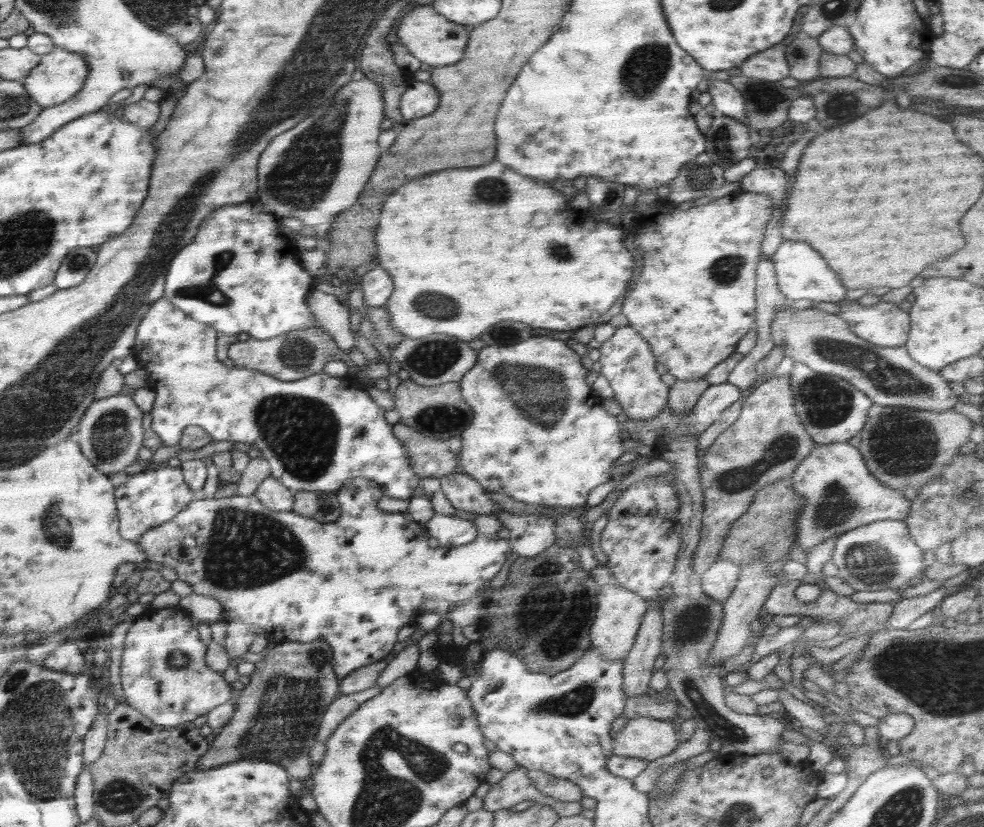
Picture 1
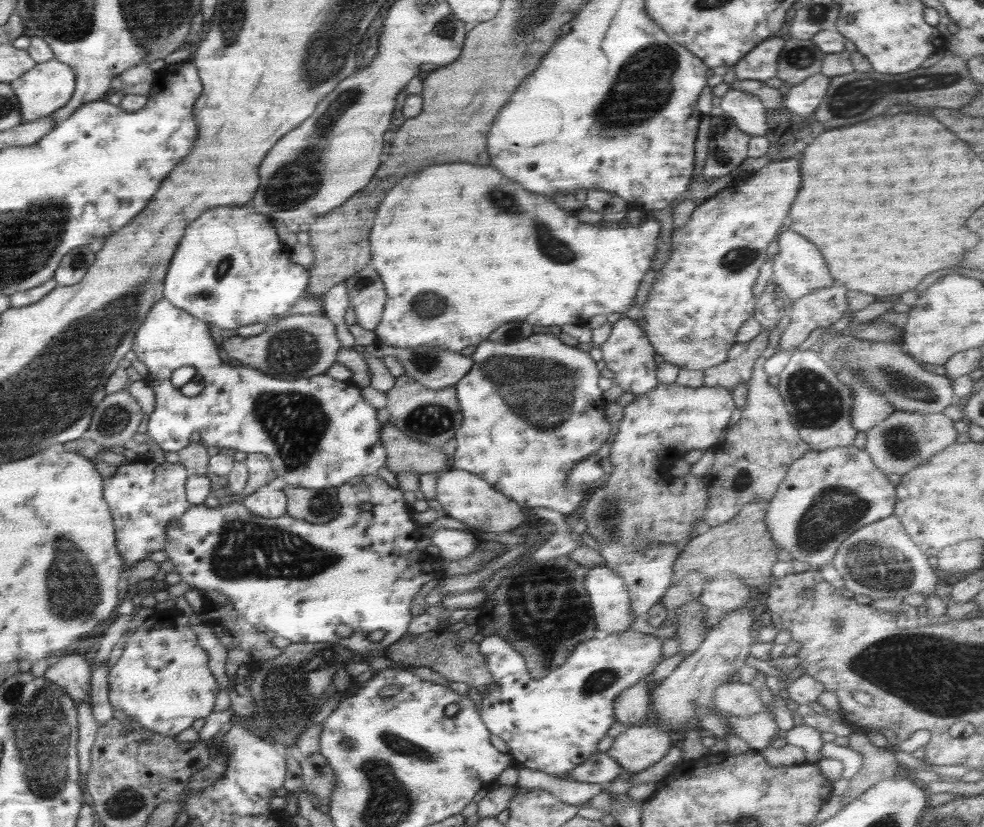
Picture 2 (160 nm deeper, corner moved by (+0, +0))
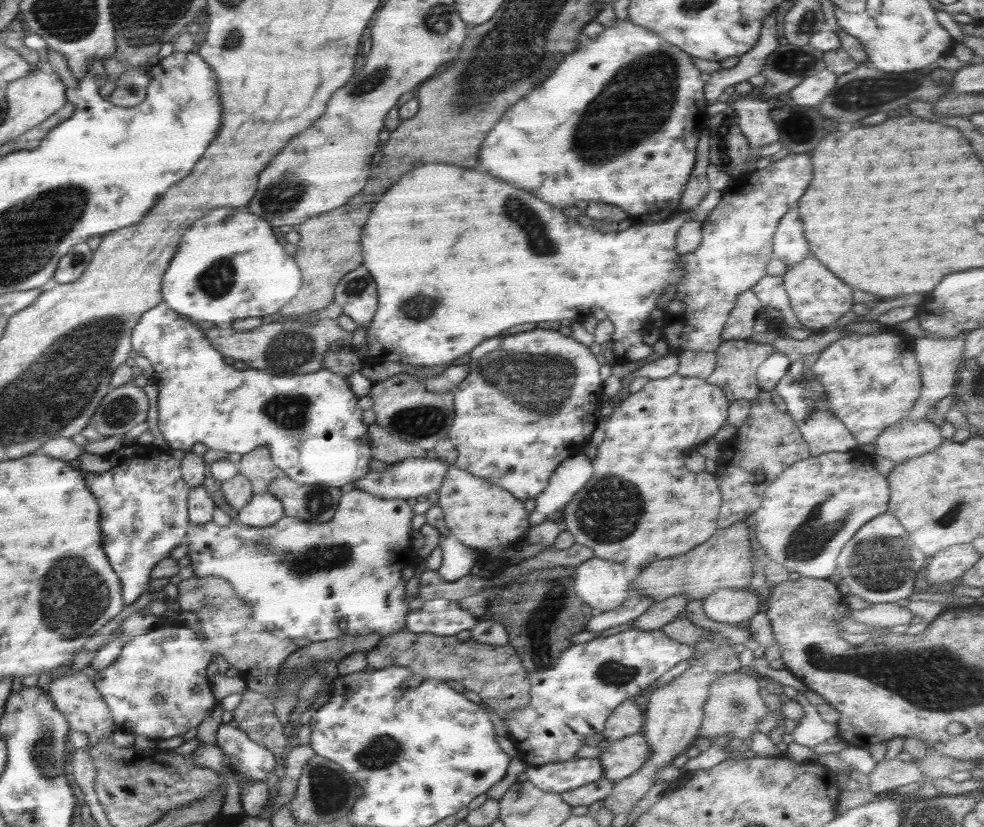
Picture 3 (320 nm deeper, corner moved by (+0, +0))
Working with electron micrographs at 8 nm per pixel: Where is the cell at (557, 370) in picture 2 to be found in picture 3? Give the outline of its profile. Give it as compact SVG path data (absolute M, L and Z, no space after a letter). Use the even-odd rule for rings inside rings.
M556 330L496 336L484 340L469 354L470 374L453 391L455 417L448 437L458 451L455 465L489 480L522 502L536 498L548 486L556 467L564 459L580 456L584 444L592 440L594 426L601 419L601 365L589 347Z

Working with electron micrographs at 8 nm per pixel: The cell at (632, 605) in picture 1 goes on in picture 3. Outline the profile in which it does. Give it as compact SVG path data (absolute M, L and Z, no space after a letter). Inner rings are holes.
M592 557L576 569L576 594L592 607L594 614L611 611L625 602L631 579L624 565Z

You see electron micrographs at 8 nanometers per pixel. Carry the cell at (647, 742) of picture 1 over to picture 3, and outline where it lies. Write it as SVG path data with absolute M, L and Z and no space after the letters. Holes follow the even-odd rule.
M641 733L626 736L614 742L599 758L604 767L604 776L612 782L618 782L636 774L650 758L648 741Z

